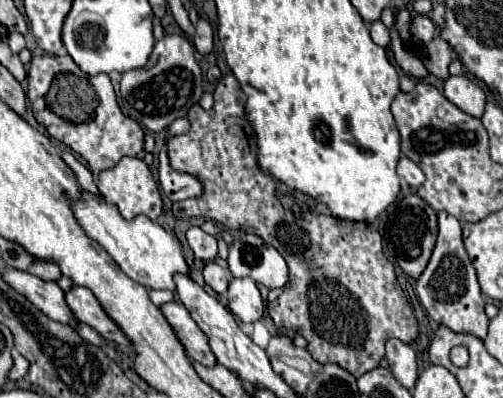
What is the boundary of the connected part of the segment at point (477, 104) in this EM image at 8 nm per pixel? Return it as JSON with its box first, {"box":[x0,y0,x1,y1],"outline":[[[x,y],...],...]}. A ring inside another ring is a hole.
{"box":[445,77,485,117],"outline":[[[449,77],[445,81],[445,97],[471,117],[481,117],[485,109],[485,93],[469,77]]]}

